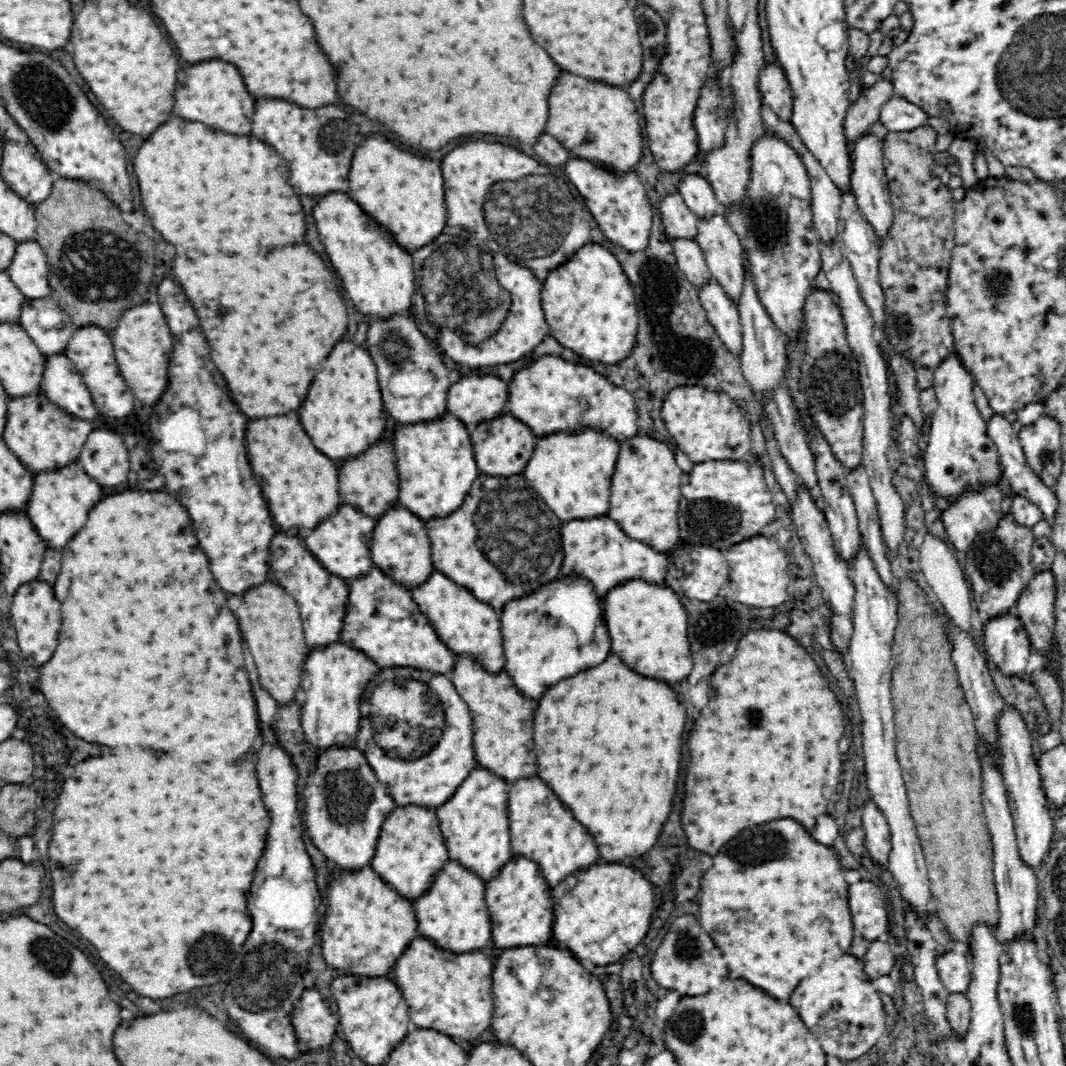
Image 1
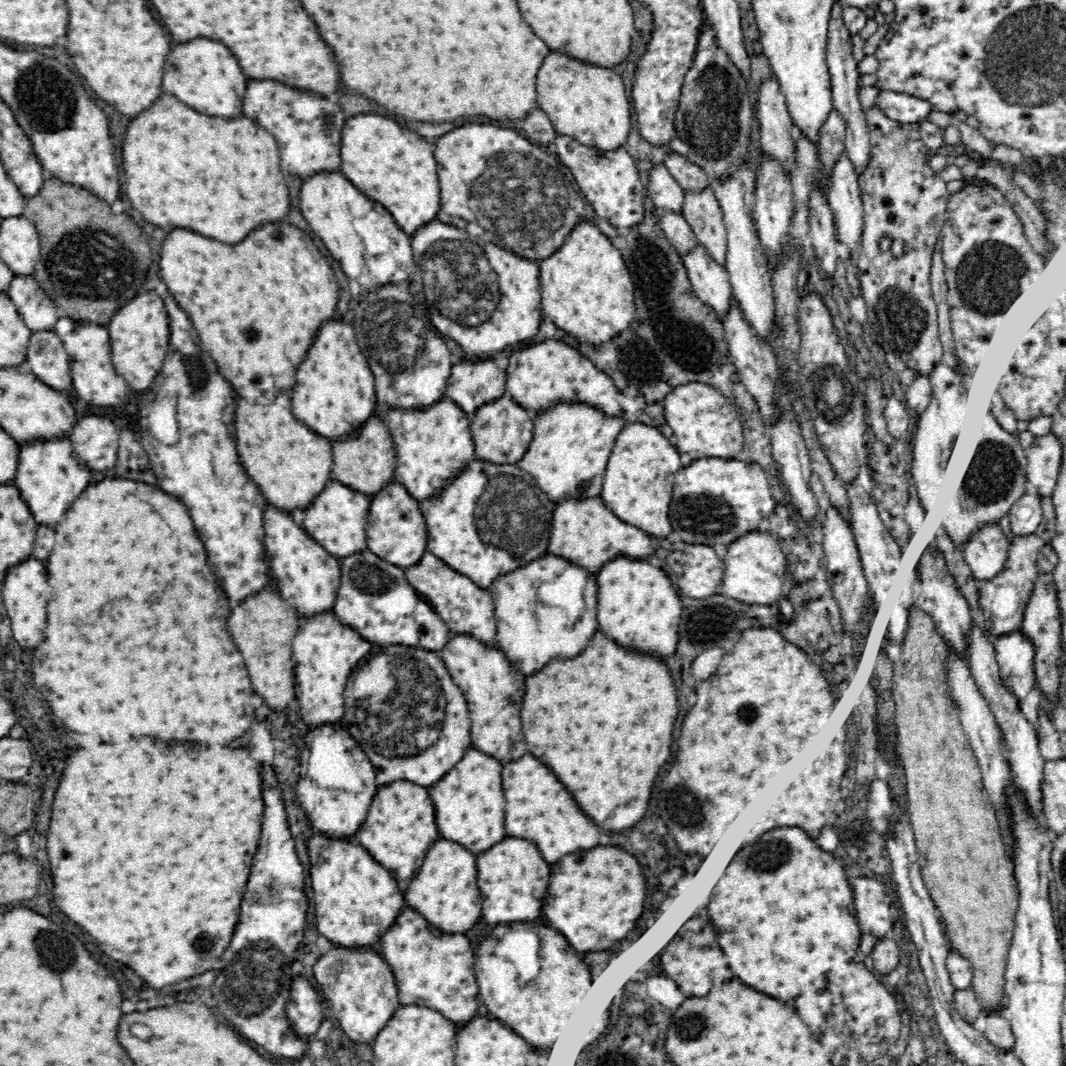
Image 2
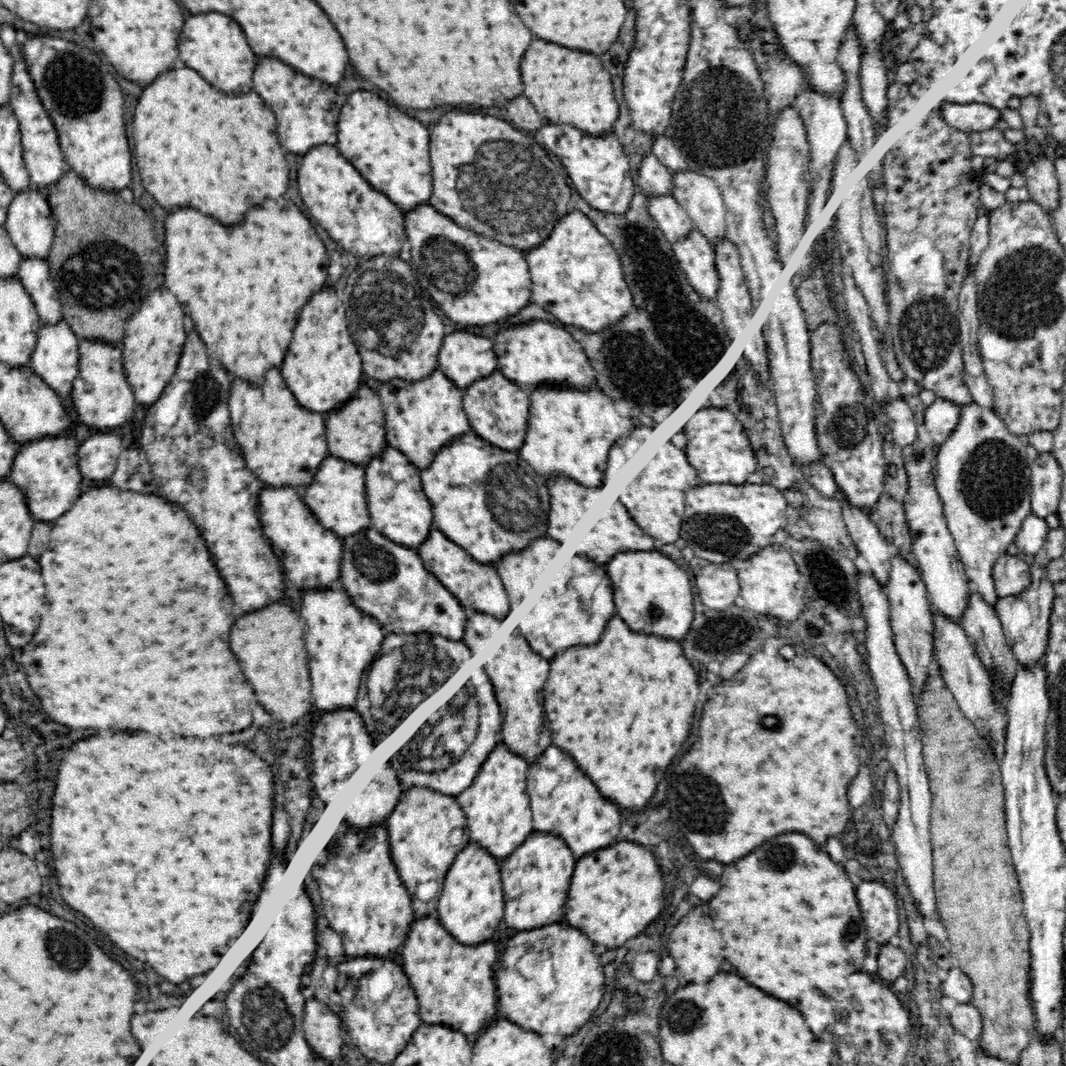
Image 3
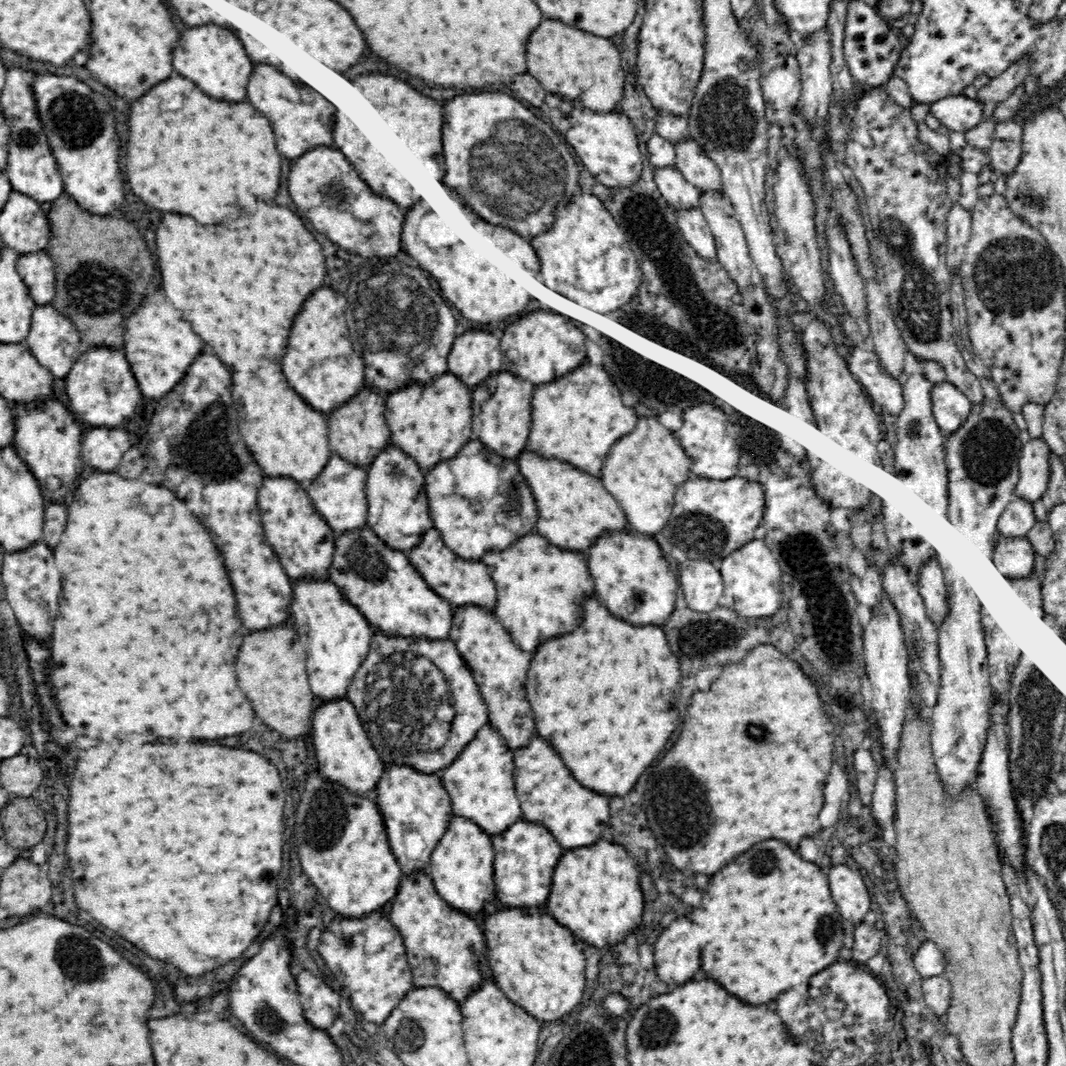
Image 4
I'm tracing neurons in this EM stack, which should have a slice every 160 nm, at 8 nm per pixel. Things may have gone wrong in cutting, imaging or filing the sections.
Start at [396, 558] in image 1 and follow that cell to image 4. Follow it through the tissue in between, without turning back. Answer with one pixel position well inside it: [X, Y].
[398, 512]

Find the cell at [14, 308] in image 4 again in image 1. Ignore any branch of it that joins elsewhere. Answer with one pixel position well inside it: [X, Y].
[7, 350]

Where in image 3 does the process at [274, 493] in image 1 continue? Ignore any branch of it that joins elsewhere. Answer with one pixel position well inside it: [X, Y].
[287, 447]

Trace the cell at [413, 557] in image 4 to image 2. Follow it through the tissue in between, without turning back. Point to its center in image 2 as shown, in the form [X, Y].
[469, 612]

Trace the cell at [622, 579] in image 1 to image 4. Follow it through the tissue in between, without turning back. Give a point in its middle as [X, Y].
[574, 508]

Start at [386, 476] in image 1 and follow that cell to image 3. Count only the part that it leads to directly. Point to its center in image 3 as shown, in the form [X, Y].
[356, 433]

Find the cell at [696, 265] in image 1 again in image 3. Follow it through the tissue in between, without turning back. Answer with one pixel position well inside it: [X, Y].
[670, 217]

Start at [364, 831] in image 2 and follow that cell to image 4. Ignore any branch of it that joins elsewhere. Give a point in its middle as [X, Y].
[417, 811]

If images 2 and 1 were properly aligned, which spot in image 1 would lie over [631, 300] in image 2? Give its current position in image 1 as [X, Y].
[636, 303]

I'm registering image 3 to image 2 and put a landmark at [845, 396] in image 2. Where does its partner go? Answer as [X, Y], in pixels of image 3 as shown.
[860, 417]

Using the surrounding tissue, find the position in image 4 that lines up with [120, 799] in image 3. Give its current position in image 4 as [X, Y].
[129, 811]

